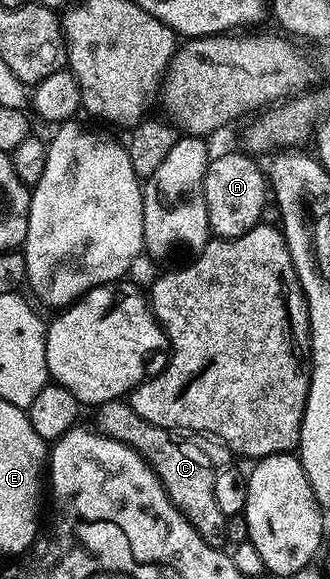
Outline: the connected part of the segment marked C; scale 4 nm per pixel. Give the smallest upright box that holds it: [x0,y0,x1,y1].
[93,401,226,544]

